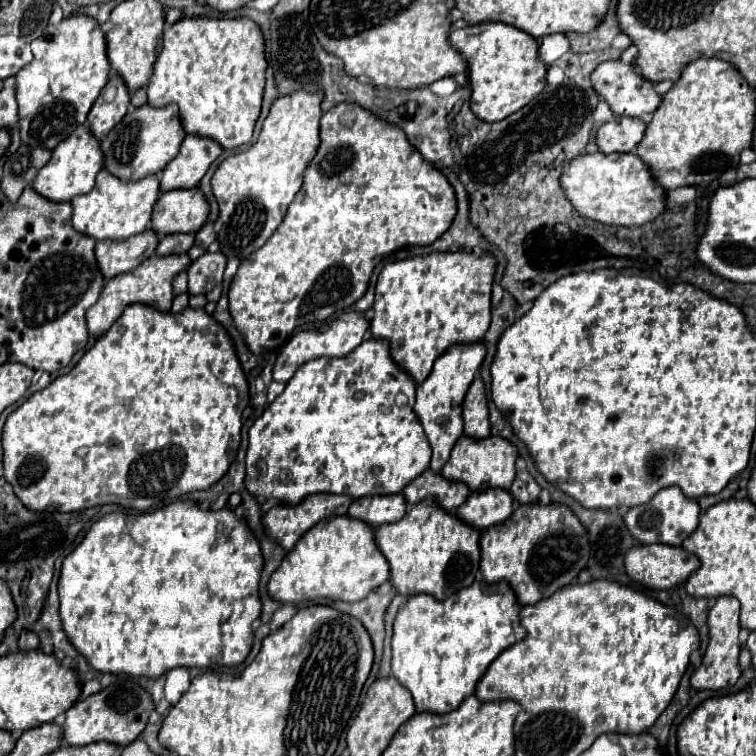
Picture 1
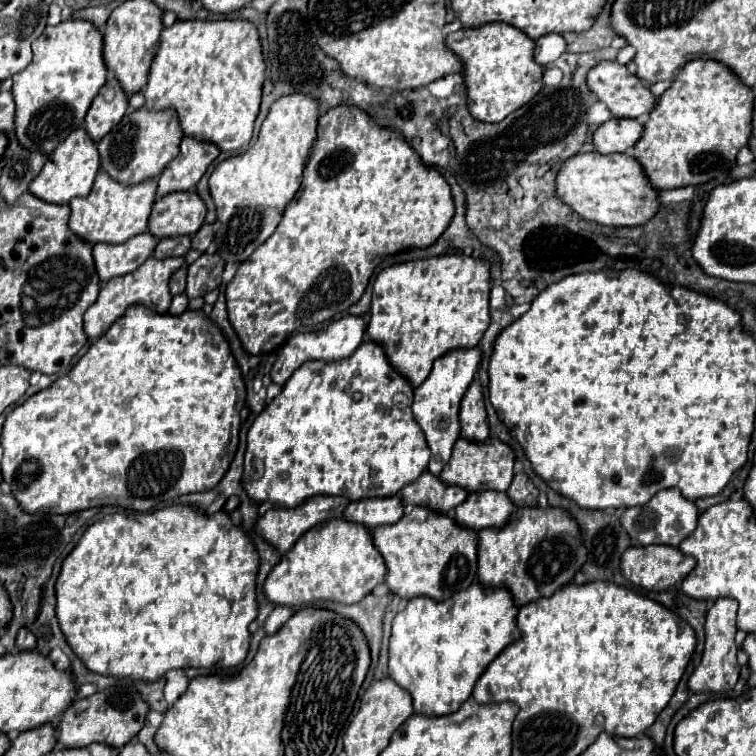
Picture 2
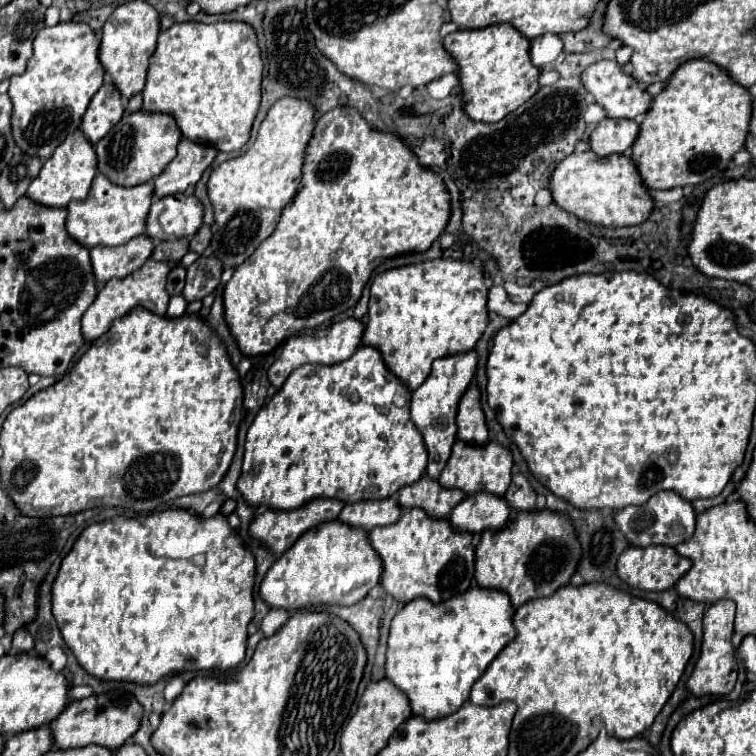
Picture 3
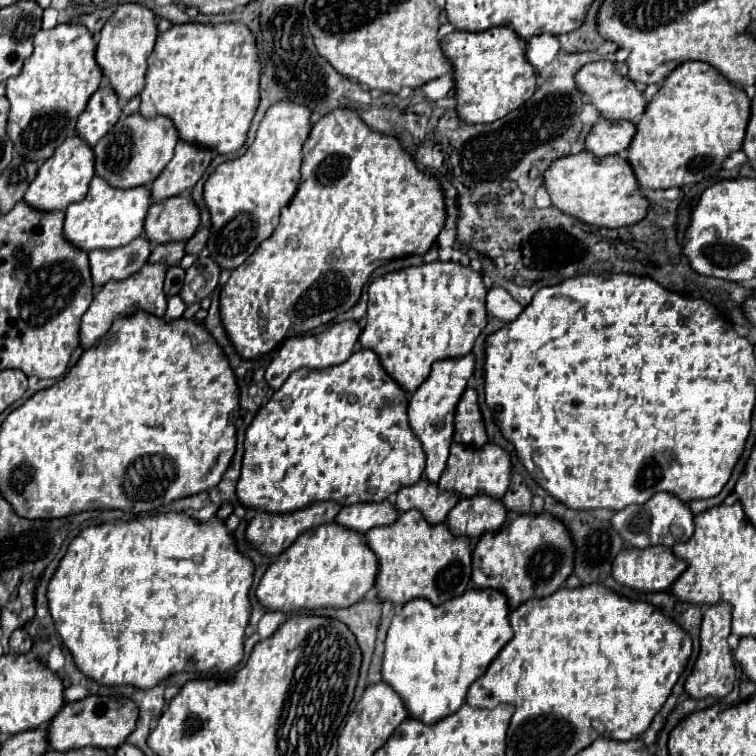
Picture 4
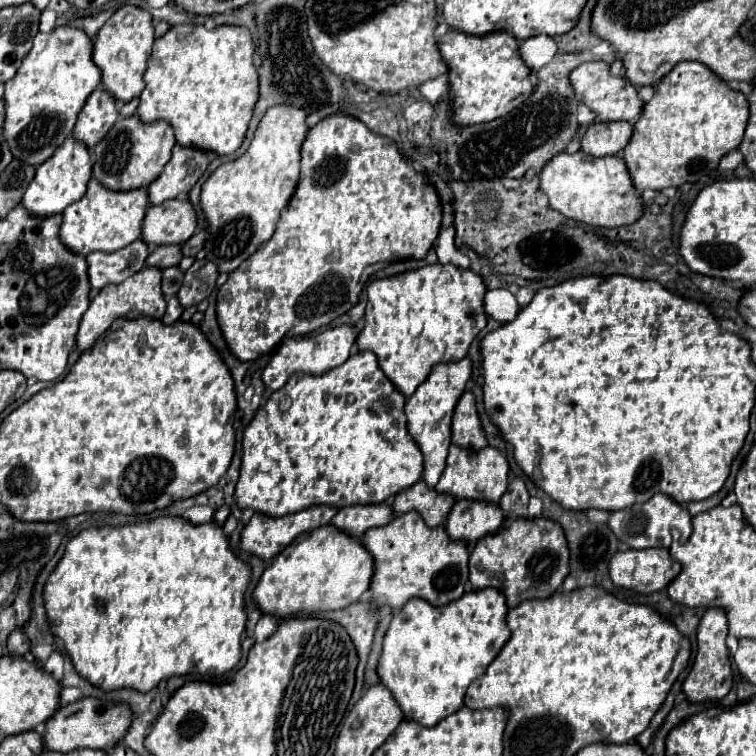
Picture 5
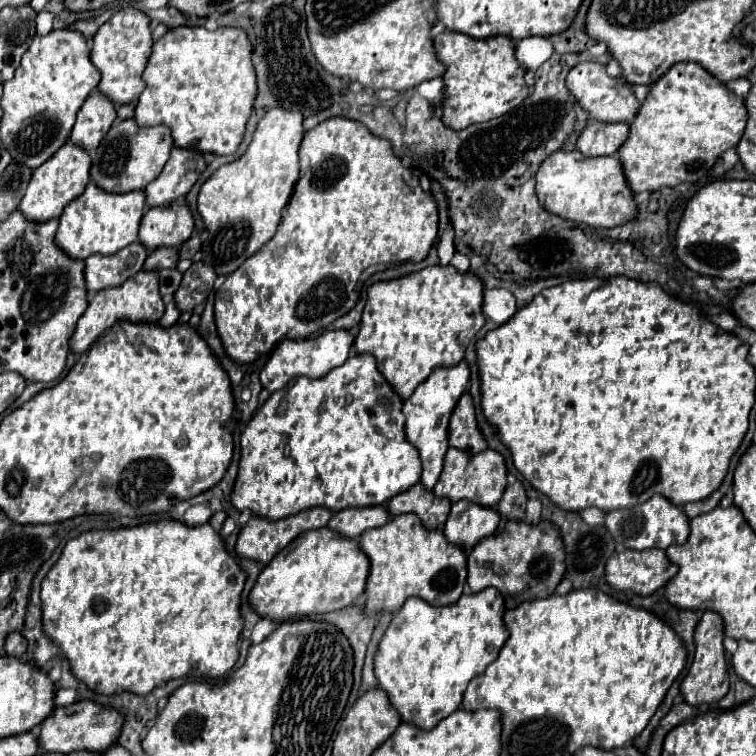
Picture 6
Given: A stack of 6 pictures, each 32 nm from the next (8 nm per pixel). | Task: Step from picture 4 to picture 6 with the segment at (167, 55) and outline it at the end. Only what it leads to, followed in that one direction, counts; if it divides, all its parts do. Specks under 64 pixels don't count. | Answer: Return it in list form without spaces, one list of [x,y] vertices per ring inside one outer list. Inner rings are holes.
[[[178,26],[170,28],[160,40],[154,42],[152,56],[144,70],[146,88],[140,94],[136,106],[136,122],[140,126],[166,124],[172,130],[174,144],[186,150],[202,154],[226,156],[234,154],[242,142],[246,122],[252,114],[256,100],[256,72],[252,66],[252,42],[244,28],[216,28],[206,30],[204,26]]]

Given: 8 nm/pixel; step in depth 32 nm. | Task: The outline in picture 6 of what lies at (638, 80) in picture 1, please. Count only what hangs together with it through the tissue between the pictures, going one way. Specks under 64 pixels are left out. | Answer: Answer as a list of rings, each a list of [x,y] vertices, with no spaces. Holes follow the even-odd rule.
[[[582,62],[568,72],[566,84],[576,98],[576,102],[590,112],[592,120],[598,122],[630,122],[640,110],[640,102],[634,96],[630,84],[622,78],[612,78],[606,72],[606,64],[600,62]]]

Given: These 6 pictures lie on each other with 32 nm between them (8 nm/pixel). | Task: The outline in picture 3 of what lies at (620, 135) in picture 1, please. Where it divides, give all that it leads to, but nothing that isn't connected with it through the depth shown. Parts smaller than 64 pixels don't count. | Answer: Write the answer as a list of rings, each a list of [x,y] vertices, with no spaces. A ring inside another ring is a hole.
[[[608,118],[594,128],[590,136],[590,146],[600,156],[622,154],[634,144],[638,132],[640,132],[640,124],[634,120]]]

